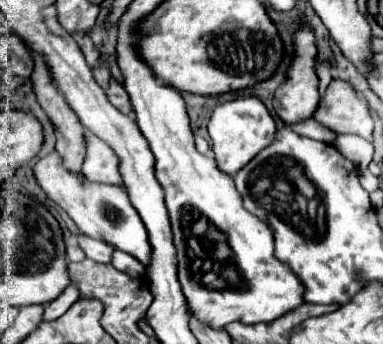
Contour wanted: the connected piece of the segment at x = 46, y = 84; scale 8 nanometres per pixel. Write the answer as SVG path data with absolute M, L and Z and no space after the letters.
M32 53L34 55L34 71L32 71L32 83L34 83L34 93L38 97L38 103L42 105L42 109L46 111L46 115L52 119L54 127L56 127L56 151L58 155L62 157L62 163L64 167L70 171L70 173L82 173L82 163L86 161L86 137L84 137L84 127L82 123L78 121L78 117L74 115L74 111L68 107L68 103L64 101L64 97L60 95L60 91L54 87L50 75L48 75L48 67L46 63L42 61L40 55Z

